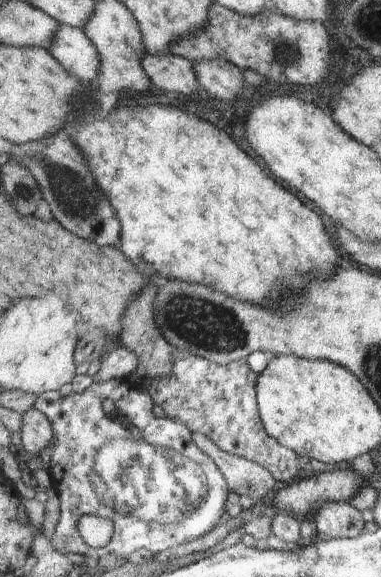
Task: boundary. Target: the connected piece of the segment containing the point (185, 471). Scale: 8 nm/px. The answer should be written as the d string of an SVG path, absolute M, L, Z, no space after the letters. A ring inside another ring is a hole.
M117 377L101 383L93 382L84 392L71 391L66 396L61 395L59 390L51 390L38 395L34 408L49 418L54 429L54 438L47 449L51 451L47 469L59 501L59 518L50 540L51 546L58 552L78 553L97 560L111 553L125 558L143 548L152 554L161 553L169 547L207 535L223 519L231 492L226 477L212 458L195 443L193 431L177 420L163 417L149 392L139 388L139 384ZM105 399L114 402L114 409L108 414L103 411ZM94 466L101 477L101 484L95 488L89 481L89 473L95 469ZM83 516L99 516L113 521L114 532L106 546L92 548L85 543L78 530Z

